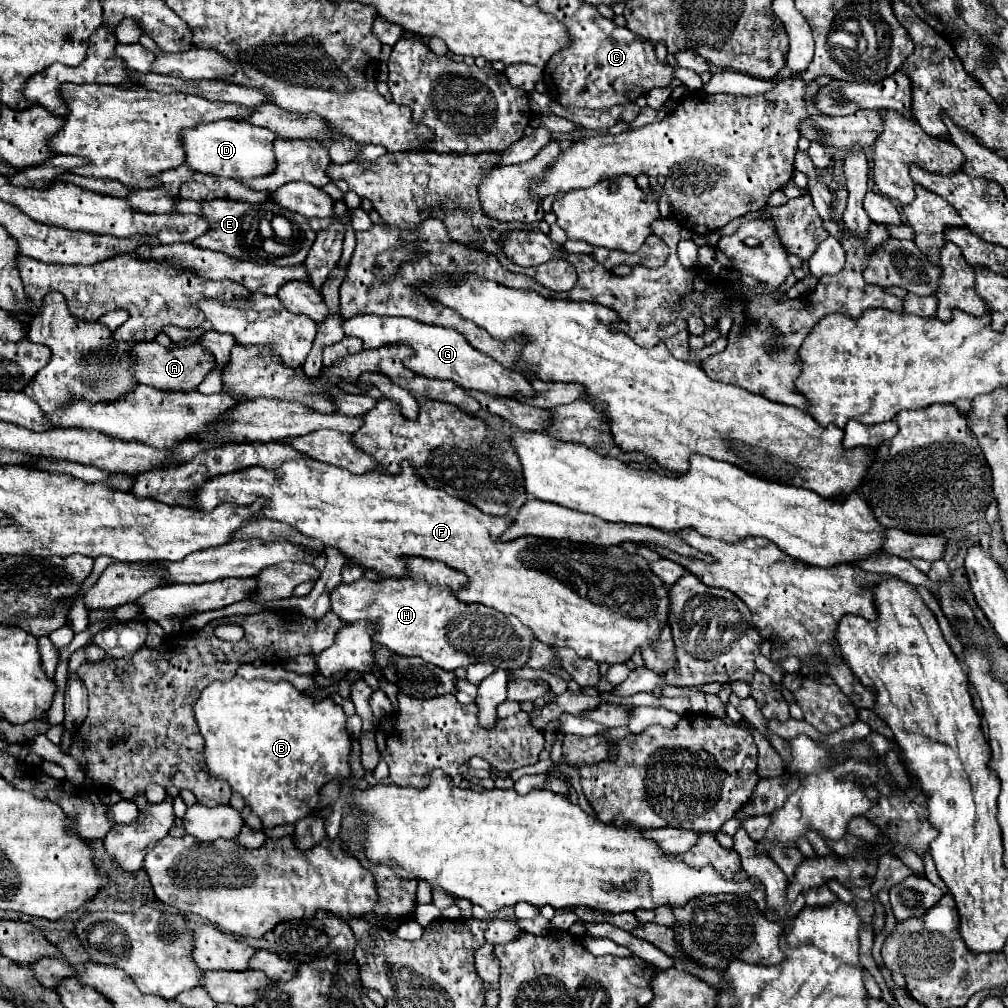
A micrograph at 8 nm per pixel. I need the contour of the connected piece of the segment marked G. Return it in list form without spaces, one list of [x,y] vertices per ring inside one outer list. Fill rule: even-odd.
[[[361,314],[343,322],[344,334],[363,340],[363,348],[383,348],[383,346],[409,346],[413,354],[403,360],[407,368],[427,378],[441,378],[453,380],[465,388],[475,388],[489,392],[493,396],[513,396],[521,392],[523,396],[533,396],[533,388],[521,372],[509,370],[501,366],[491,356],[483,354],[481,350],[473,348],[461,332],[455,328],[443,328],[433,324],[423,324],[411,318],[397,318],[397,316],[375,316],[375,314]]]

